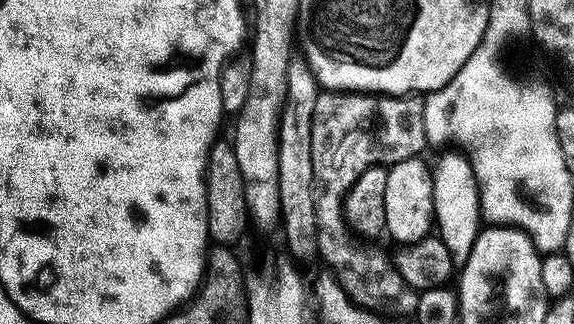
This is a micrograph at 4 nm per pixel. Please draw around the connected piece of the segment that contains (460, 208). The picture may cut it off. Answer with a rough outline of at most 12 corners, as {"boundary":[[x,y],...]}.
{"boundary":[[465,156],[433,168],[438,235],[456,267],[480,232],[478,186]]}

